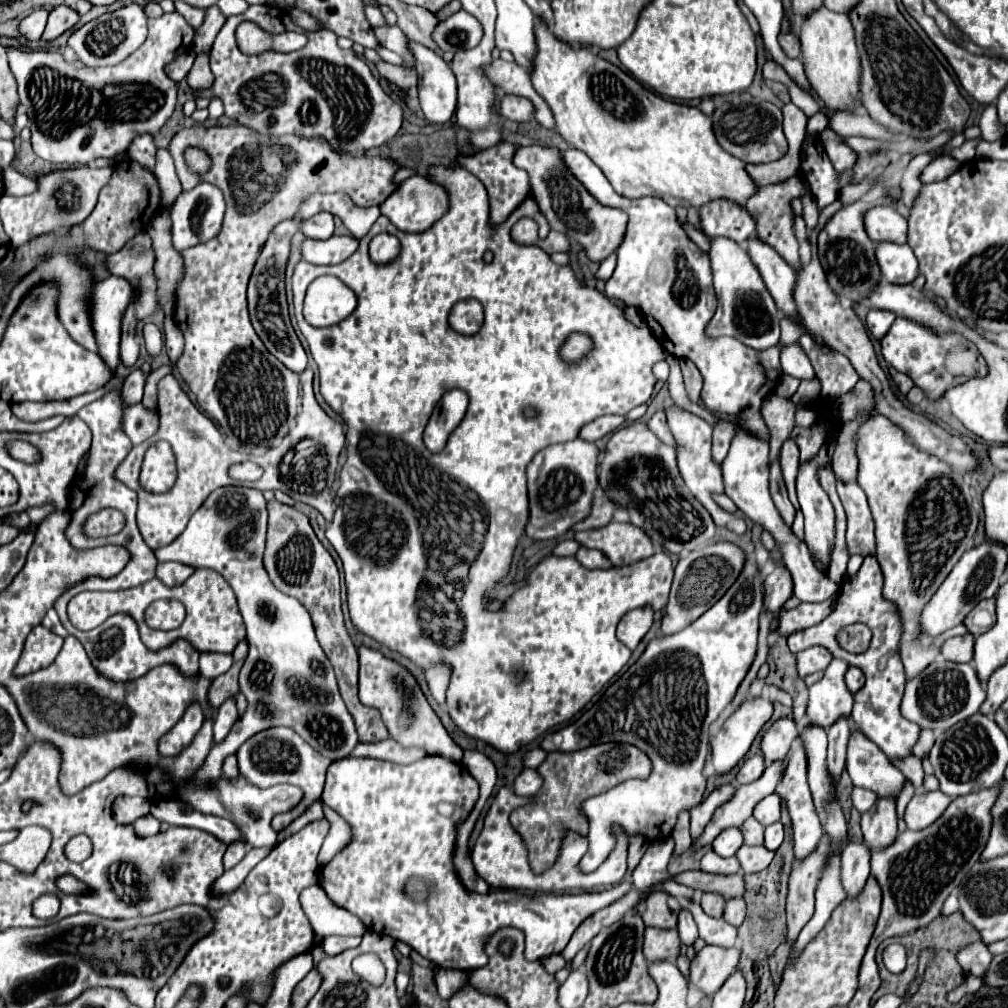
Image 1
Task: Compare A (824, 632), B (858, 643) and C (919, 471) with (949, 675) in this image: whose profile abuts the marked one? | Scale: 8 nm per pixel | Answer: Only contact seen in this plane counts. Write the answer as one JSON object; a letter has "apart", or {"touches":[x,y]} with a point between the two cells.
{"A":{"touches":[902,712]},"B":"apart","C":{"touches":[922,669]}}

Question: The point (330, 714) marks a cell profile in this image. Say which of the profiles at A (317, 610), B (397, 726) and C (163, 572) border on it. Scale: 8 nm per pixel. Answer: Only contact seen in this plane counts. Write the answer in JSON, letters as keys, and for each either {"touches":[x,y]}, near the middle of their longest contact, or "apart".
{"A":{"touches":[314,633]},"B":{"touches":[408,746]},"C":{"touches":[178,562]}}

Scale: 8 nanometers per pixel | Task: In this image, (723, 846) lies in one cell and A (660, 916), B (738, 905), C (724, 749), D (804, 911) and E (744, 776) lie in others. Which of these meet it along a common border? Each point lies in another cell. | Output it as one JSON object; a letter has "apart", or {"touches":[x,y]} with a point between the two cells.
{"A":"apart","B":"apart","C":"apart","D":"apart","E":"apart"}

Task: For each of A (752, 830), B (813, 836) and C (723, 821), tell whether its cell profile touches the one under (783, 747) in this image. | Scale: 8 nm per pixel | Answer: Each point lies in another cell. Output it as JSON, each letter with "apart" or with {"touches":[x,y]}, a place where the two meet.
{"A":"apart","B":{"touches":[790,749]},"C":{"touches":[775,760]}}

